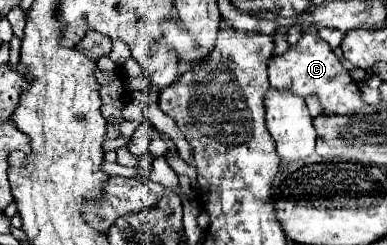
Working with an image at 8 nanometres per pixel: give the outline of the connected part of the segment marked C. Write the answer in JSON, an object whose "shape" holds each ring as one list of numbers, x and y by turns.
{"shape":[[315,33,301,35,299,43,295,47,289,47,289,51,285,55,273,57,273,61,269,63,269,83,271,83,271,87,275,87,279,91,289,89,295,95,301,95,303,99,315,95,321,101,321,107,325,113,345,115,345,113,355,113,355,111,359,111,359,107,365,105,357,83,351,79,347,69,339,63,339,59,331,51,329,43,323,41]]}

